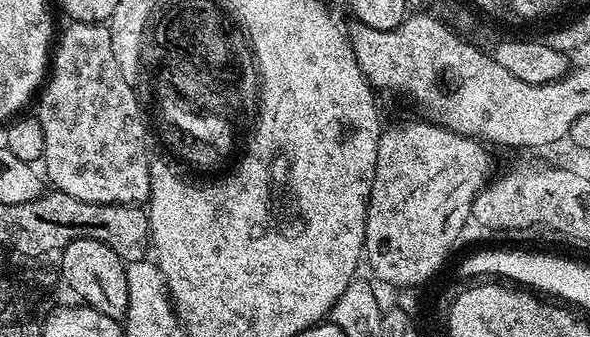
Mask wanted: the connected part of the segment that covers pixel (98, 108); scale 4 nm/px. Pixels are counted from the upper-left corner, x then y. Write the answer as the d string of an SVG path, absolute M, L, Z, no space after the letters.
M70 21L67 26L63 33L61 30L57 34L52 60L48 65L48 76L37 98L36 116L40 127L44 127L41 164L46 165L45 180L49 184L51 181L54 184L51 186L57 192L72 195L72 199L80 199L84 203L141 206L150 199L150 155L148 125L144 120L139 94L135 86L126 81L124 75L120 75L120 67L116 67L109 24Z

